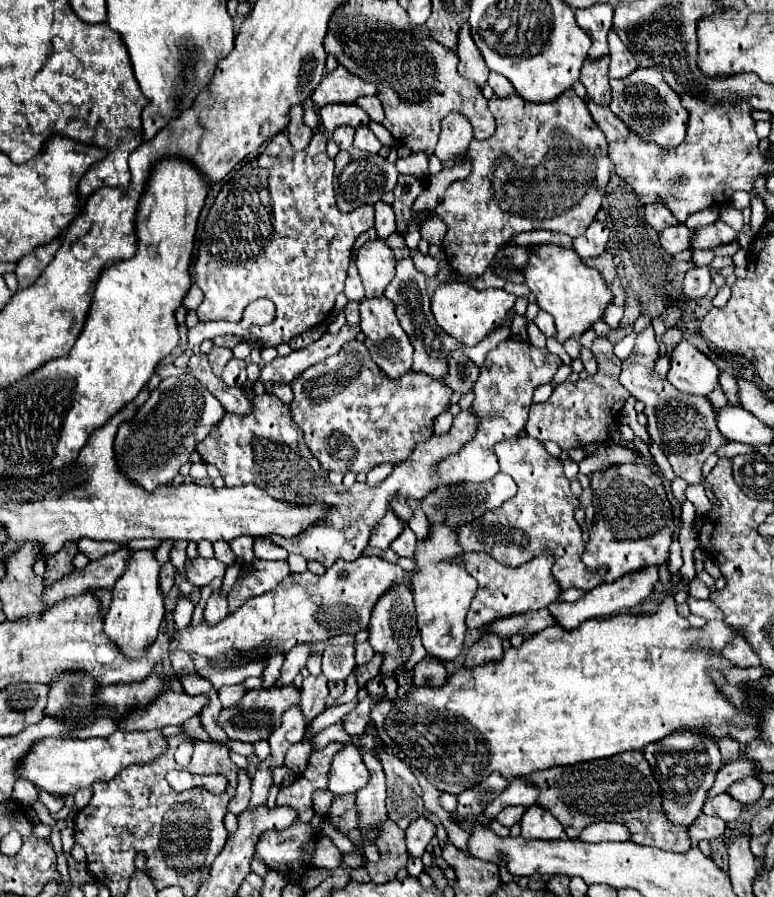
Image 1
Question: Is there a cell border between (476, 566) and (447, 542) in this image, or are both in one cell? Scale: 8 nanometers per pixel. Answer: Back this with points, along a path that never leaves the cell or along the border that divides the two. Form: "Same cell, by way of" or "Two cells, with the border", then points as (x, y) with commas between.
Two cells, with the border (464, 552), (462, 555), (454, 558), (453, 561), (463, 565), (467, 573), (474, 577), (478, 583), (466, 620)

